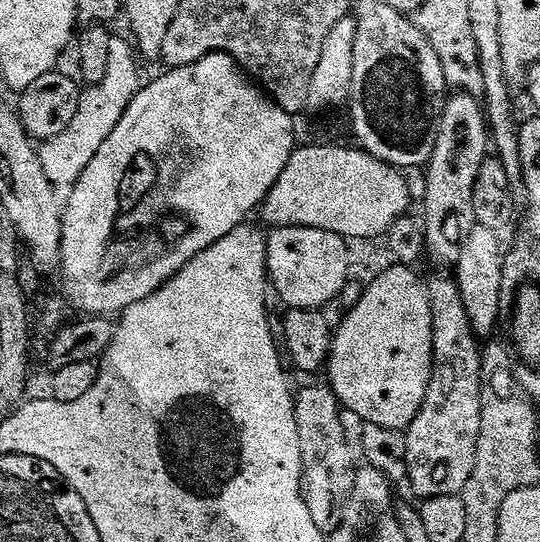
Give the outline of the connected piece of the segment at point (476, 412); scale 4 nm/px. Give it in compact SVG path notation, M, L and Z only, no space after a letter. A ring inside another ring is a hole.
M438 275L434 280L426 283L426 293L430 308L432 309L432 345L434 346L434 373L430 377L428 385L428 393L424 397L424 405L420 409L420 413L412 421L412 425L406 428L404 434L406 437L406 470L408 472L408 483L414 486L414 491L418 495L422 495L423 500L431 499L437 495L456 495L466 488L466 483L472 477L472 469L476 461L476 445L480 437L480 429L482 428L482 351L478 343L479 336L475 335L472 325L468 321L468 309L464 309L464 301L460 297L460 289L457 282L453 278L445 279L444 276ZM446 455L450 455L450 487L438 487L438 483L434 483L434 471L438 471L438 459L446 459Z

